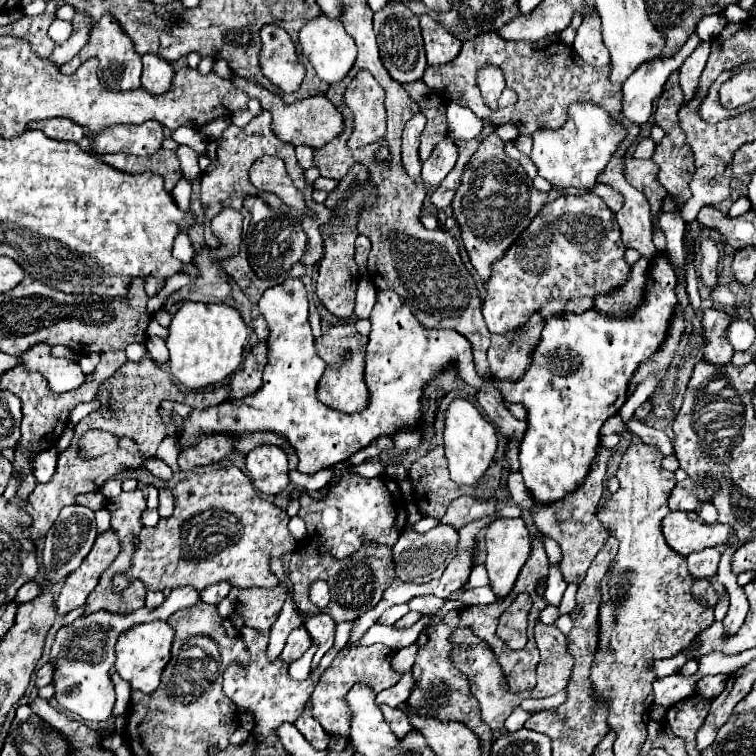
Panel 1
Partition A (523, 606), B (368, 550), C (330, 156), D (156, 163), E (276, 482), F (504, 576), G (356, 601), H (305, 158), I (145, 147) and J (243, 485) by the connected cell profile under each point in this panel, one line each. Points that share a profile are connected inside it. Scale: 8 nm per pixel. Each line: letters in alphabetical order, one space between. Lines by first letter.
A
B G
C
D
E
F
H
I
J

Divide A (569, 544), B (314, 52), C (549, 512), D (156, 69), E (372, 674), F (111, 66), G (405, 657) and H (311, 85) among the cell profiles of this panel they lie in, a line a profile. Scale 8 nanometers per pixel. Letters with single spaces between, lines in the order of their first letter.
A C
B
D
E
F
G
H

